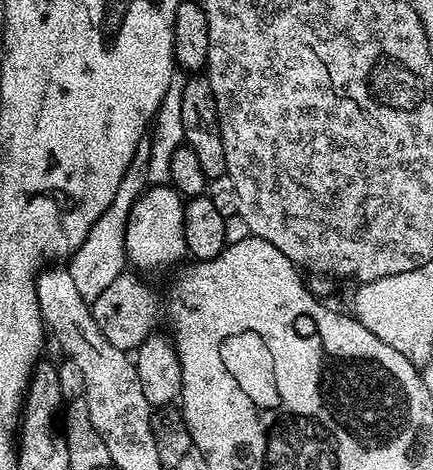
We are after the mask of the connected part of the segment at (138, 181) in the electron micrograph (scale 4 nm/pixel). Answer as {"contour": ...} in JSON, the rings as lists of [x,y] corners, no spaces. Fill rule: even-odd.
{"contour":[[[146,133],[139,139],[135,155],[132,156],[131,163],[128,164],[127,171],[124,172],[123,180],[119,183],[119,188],[115,191],[111,204],[95,221],[91,231],[88,232],[87,239],[70,256],[67,267],[69,274],[74,280],[75,287],[79,290],[79,295],[82,295],[87,302],[91,303],[97,299],[128,266],[126,255],[127,219],[130,217],[131,207],[147,187],[146,175],[151,149],[152,139],[150,134]]]}

